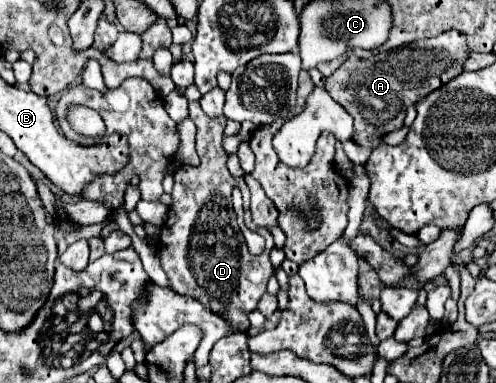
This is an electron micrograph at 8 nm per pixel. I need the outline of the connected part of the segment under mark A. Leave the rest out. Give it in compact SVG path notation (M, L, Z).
M446 32L436 38L416 40L402 48L376 54L368 60L354 56L354 62L346 60L332 76L324 80L324 88L354 118L352 140L360 146L376 148L382 144L382 134L402 128L408 106L456 78L464 70L464 62L468 58L470 48L466 44L466 36L462 32Z

